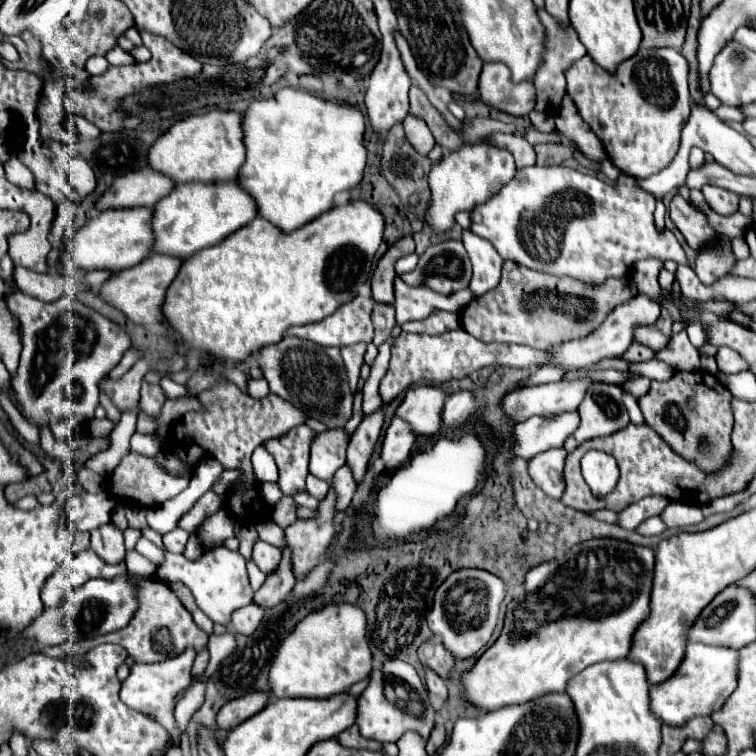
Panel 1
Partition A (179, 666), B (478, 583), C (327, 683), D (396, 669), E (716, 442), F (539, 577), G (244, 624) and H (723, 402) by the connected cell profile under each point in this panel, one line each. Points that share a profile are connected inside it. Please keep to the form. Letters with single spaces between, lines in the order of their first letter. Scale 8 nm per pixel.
A
B
C
D
E H
F
G

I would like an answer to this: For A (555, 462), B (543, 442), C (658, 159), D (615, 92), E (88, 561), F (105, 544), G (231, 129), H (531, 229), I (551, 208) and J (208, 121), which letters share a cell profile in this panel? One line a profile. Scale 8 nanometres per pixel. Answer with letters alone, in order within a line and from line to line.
A
B
C D
E
F
G J
H I

